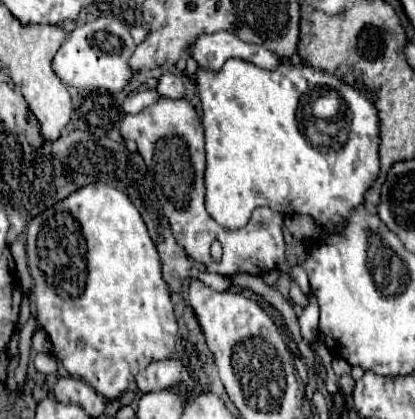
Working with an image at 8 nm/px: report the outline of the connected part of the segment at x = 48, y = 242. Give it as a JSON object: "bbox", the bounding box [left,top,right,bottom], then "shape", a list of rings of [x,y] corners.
{"bbox":[26,182,178,400],"shape":[[[100,182],[76,190],[72,196],[68,196],[60,204],[54,204],[52,208],[44,210],[40,216],[36,216],[28,224],[28,228],[26,228],[26,254],[28,254],[28,268],[30,268],[32,278],[34,278],[38,322],[46,330],[46,334],[48,334],[48,338],[52,342],[52,348],[56,352],[54,356],[58,358],[58,362],[62,362],[62,366],[66,368],[66,372],[70,376],[82,378],[98,394],[114,400],[128,388],[128,384],[136,378],[136,374],[142,372],[152,360],[168,360],[168,358],[172,358],[172,354],[176,350],[176,342],[178,342],[178,324],[176,324],[176,318],[174,318],[170,292],[168,292],[166,282],[162,280],[158,252],[156,252],[156,248],[154,248],[154,244],[152,244],[150,236],[148,236],[148,230],[146,230],[146,226],[142,222],[142,216],[136,210],[136,206],[128,200],[126,194],[122,194],[120,190],[116,190],[112,186],[100,184]]]}

